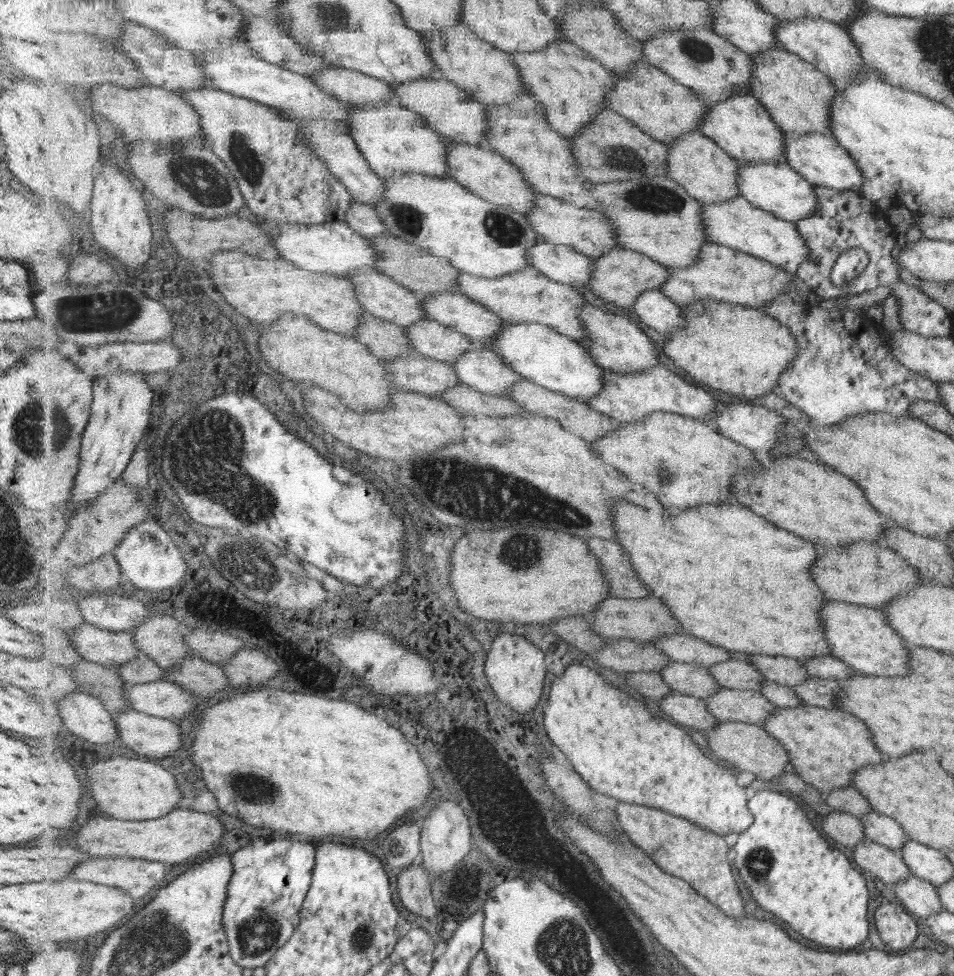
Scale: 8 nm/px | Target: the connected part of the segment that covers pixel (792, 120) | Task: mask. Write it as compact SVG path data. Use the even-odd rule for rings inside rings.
M782 47L755 54L752 59L756 69L752 74L751 94L761 100L783 131L800 136L815 132L832 134L831 113L838 88L830 76Z

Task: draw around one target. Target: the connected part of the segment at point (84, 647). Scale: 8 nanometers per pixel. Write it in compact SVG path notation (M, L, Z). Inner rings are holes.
M85 622L71 633L72 644L83 660L105 662L116 668L141 654L135 644L133 630L101 630Z

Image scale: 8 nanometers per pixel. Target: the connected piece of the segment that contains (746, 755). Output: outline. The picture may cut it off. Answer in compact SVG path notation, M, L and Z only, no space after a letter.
M720 721L714 730L705 732L709 750L715 760L738 768L740 771L751 772L767 781L777 781L784 772L792 772L792 758L787 749L762 725L746 722Z

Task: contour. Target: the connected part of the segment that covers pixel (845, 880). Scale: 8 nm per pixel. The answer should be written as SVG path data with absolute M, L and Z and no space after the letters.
M773 790L757 791L748 801L754 815L754 824L745 834L739 834L739 842L733 847L737 856L732 858L741 878L751 888L753 898L769 912L787 922L787 926L801 936L829 946L829 948L855 948L867 940L871 924L869 924L869 890L865 876L855 868L855 864L841 852L836 850L831 840L813 826L811 818L803 810L801 804L789 798L785 793Z

